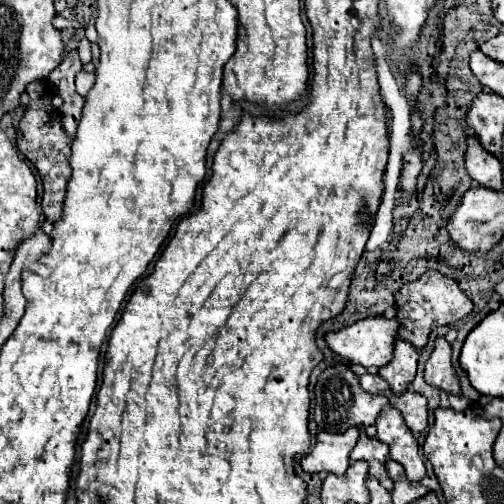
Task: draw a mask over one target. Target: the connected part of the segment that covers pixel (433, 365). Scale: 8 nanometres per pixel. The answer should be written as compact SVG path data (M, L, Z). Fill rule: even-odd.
M438 336L434 352L430 354L424 366L424 380L450 394L460 394L460 382L450 364L450 354L452 354L452 346L446 342L444 336Z

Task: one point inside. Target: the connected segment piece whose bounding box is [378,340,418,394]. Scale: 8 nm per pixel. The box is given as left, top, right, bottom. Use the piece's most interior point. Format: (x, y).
(400, 372)

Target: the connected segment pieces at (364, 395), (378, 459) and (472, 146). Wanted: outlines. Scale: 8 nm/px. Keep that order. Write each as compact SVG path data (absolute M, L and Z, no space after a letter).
M344 364L326 368L314 388L314 420L320 430L326 432L346 432L352 426L364 426L368 436L376 434L376 416L388 404L384 396L372 396L360 388L358 376Z
M360 434L358 444L354 446L352 460L364 460L370 466L370 474L380 480L380 484L392 492L392 480L386 474L386 458L388 458L388 446L382 444L378 438L368 438L366 434Z
M468 136L466 138L466 170L470 174L472 180L476 180L480 186L484 188L492 188L492 190L502 190L502 166L500 160L496 156L492 156L490 152L486 152L476 136Z

